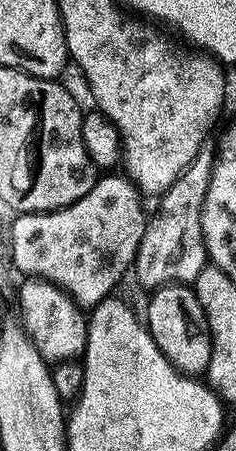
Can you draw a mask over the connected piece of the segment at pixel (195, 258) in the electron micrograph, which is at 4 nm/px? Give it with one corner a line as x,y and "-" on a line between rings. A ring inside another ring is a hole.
206,145
199,149
197,156
191,161
191,165
180,175
172,185
160,196
157,212
148,216
143,239
139,241
137,256
133,259
131,275
137,278
137,283
141,287
146,287
146,292
152,293
158,287
168,287
170,285
192,285
199,277
201,270
207,266
207,256
205,254
205,242
201,233
201,209
205,200
209,177
213,172
213,161
215,151
212,146

